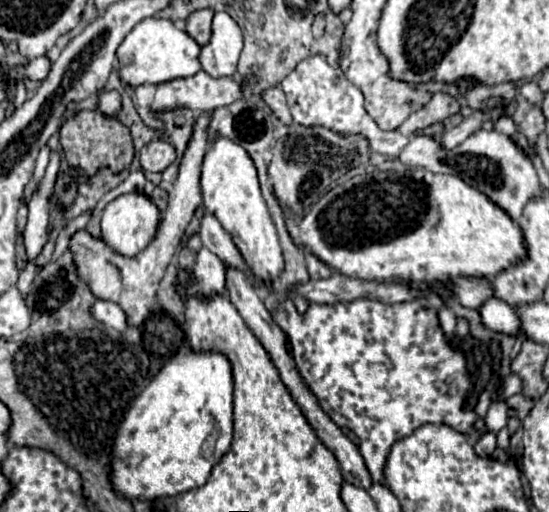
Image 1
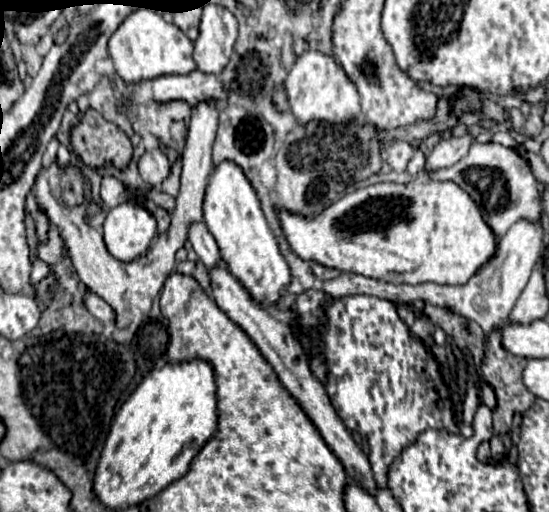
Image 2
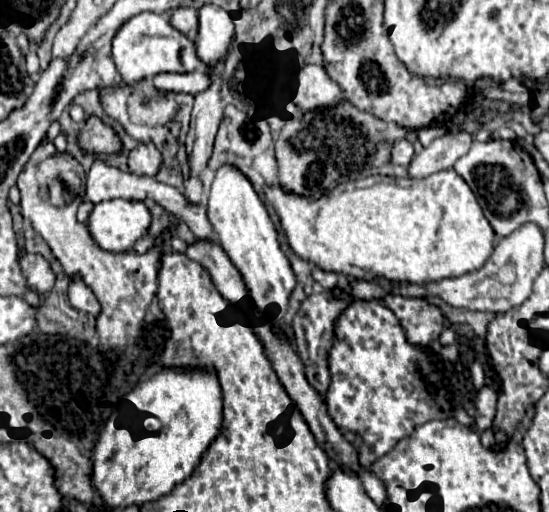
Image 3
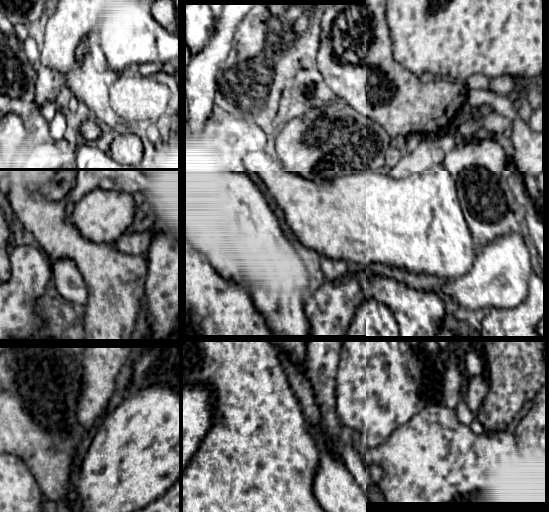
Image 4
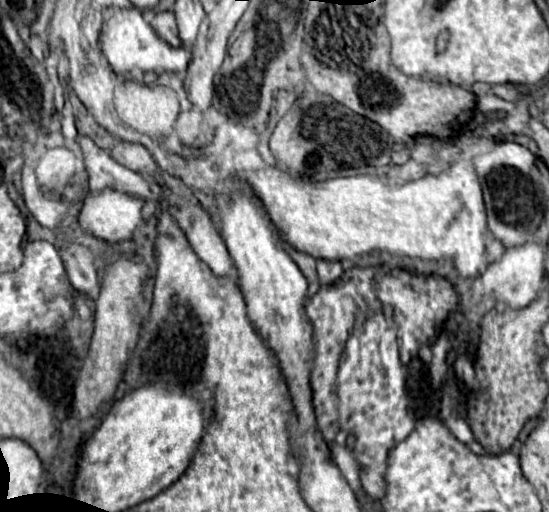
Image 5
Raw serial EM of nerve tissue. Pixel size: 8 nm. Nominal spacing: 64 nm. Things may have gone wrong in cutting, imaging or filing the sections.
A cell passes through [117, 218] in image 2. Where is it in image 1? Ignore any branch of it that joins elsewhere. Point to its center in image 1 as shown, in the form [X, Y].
[129, 224]

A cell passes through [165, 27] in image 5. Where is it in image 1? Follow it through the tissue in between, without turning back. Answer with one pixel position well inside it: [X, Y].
[198, 25]

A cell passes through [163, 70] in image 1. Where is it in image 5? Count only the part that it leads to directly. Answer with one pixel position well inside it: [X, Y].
[125, 40]

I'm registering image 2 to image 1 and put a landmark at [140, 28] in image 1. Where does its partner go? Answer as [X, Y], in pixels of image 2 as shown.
[134, 23]

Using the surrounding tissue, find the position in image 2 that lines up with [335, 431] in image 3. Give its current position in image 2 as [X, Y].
[342, 431]

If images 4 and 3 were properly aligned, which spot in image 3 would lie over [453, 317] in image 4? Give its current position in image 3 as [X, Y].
[455, 316]

